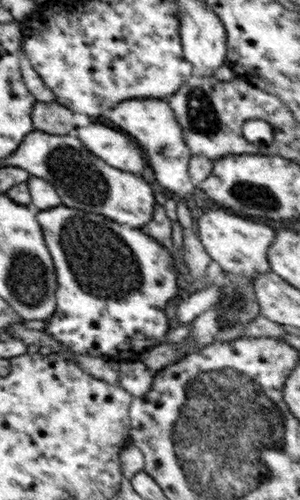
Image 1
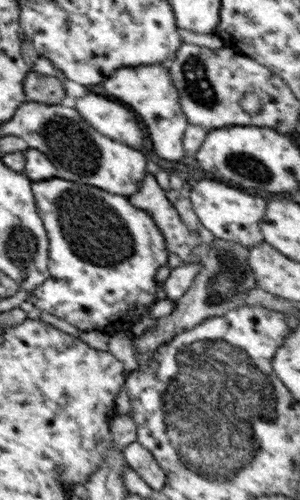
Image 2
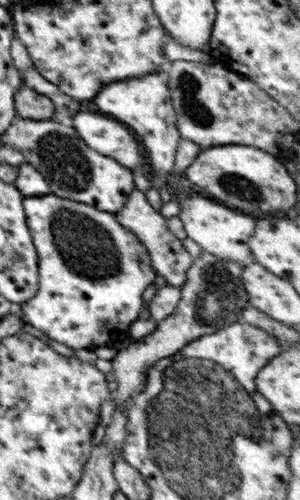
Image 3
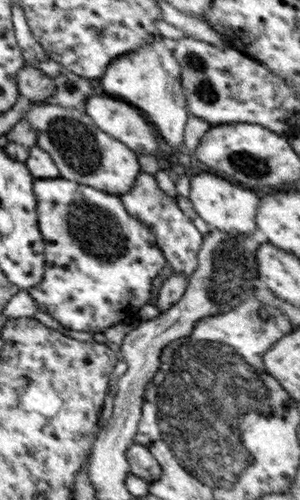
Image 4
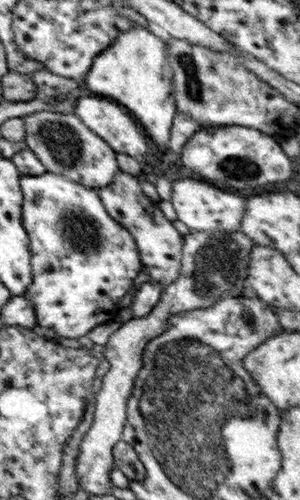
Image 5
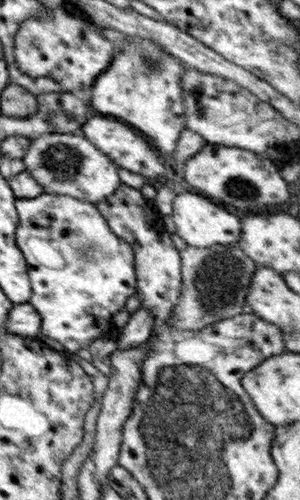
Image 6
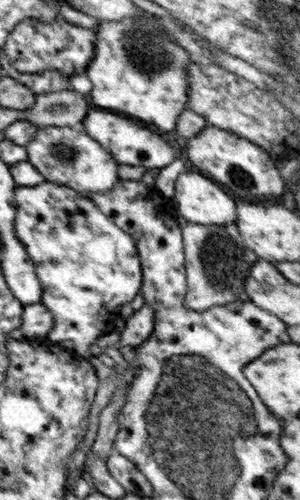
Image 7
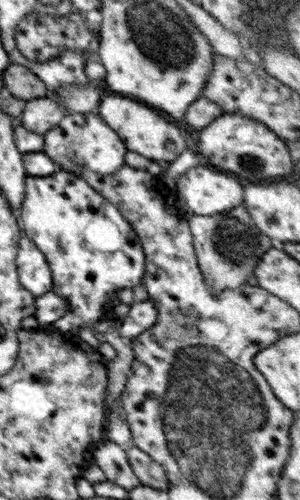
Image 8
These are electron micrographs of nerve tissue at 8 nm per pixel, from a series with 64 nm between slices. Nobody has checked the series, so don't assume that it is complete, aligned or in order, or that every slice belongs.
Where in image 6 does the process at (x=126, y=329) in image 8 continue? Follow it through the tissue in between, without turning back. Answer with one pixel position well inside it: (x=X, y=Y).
(x=140, y=328)

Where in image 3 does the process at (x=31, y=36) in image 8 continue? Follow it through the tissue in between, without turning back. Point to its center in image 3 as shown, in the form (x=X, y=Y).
(x=79, y=43)

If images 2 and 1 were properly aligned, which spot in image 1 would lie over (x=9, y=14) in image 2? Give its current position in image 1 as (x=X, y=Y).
(x=14, y=43)

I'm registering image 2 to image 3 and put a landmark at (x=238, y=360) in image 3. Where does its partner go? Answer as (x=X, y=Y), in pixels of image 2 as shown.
(x=249, y=340)

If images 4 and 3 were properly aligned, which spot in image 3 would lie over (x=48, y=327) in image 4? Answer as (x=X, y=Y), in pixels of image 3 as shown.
(x=42, y=343)

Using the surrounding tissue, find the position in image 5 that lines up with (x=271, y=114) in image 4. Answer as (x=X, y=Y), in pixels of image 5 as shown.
(x=260, y=115)

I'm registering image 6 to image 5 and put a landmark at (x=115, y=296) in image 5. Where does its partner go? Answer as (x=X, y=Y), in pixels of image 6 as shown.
(x=114, y=312)

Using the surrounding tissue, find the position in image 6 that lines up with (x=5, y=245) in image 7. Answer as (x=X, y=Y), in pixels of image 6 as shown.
(x=0, y=251)

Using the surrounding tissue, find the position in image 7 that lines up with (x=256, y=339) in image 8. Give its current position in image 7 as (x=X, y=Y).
(x=244, y=350)

